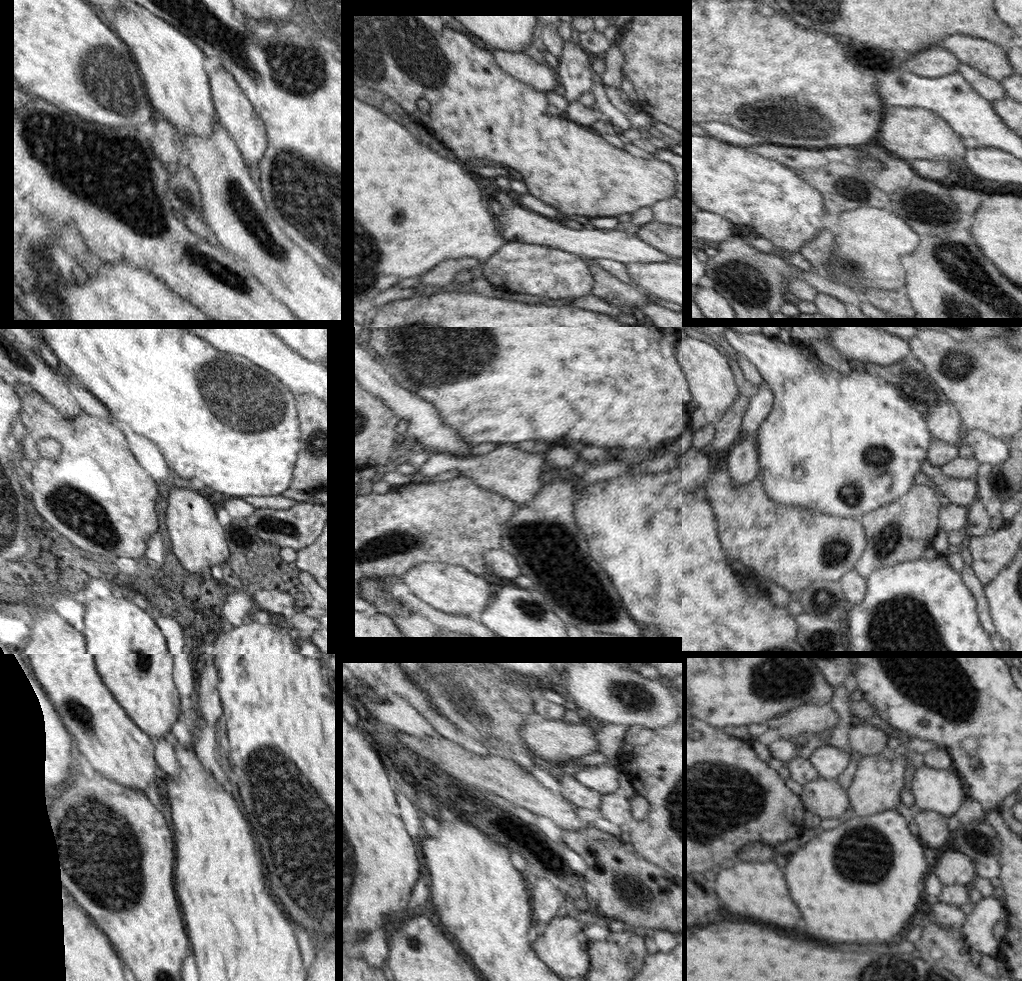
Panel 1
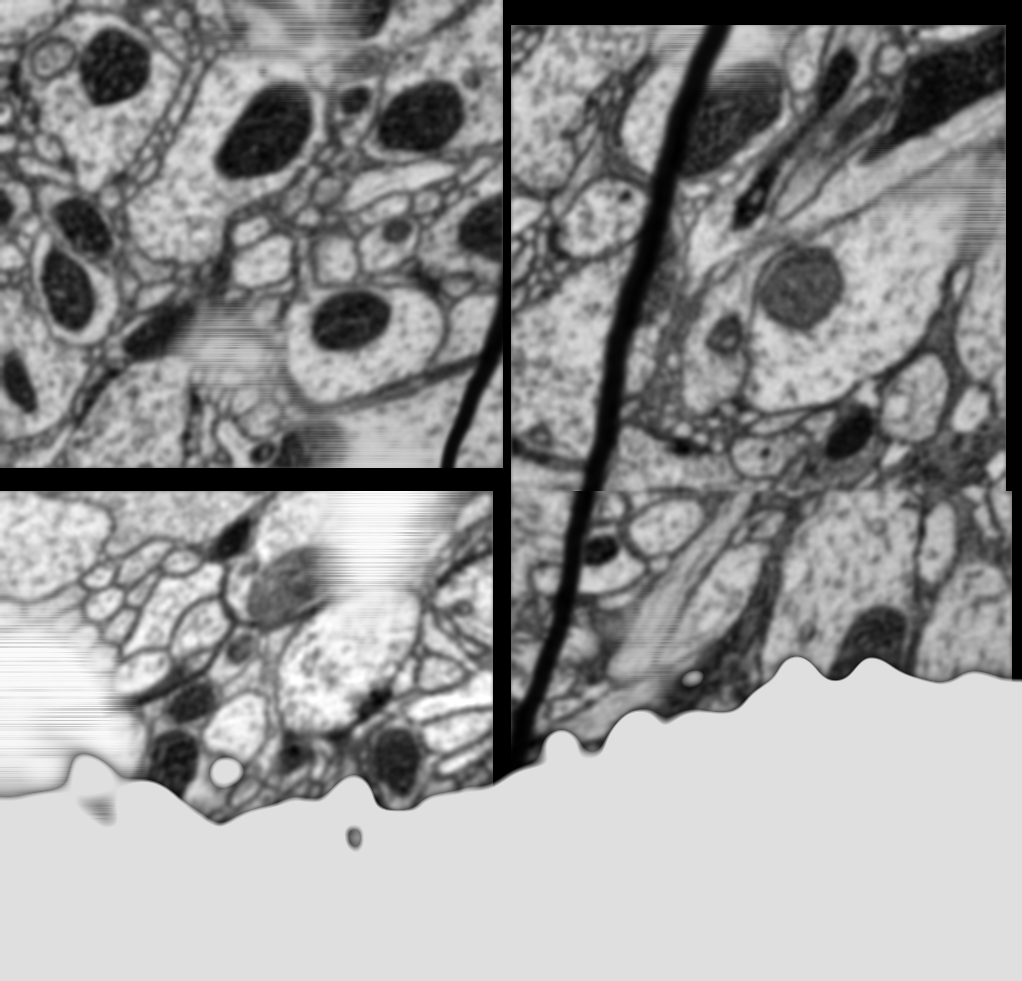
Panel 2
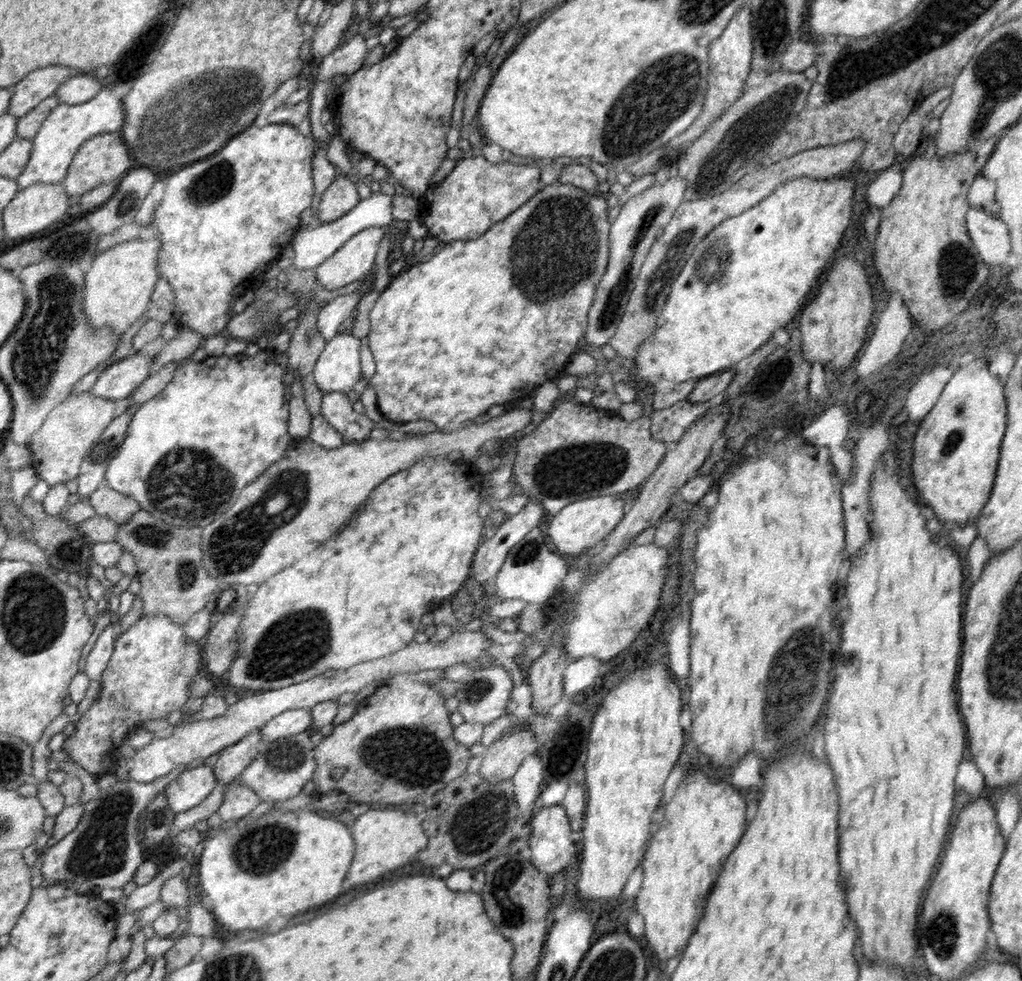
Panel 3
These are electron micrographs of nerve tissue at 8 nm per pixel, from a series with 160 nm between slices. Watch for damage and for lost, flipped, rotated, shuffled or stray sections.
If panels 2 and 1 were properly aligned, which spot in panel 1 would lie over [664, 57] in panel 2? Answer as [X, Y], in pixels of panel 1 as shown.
[430, 138]

